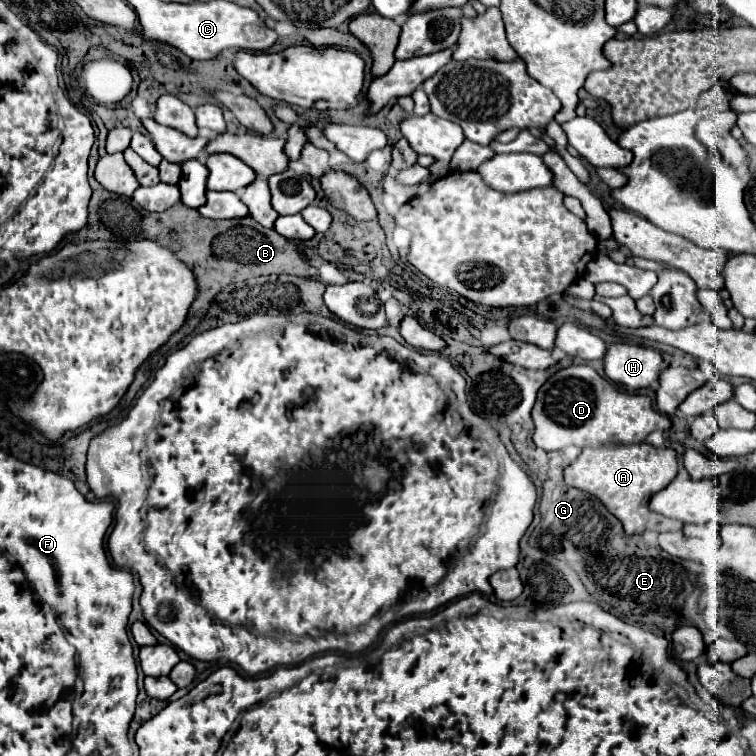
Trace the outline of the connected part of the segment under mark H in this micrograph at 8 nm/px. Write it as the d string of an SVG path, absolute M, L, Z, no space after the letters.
M611 344L607 350L605 374L627 392L659 386L663 358L657 350L637 344Z

